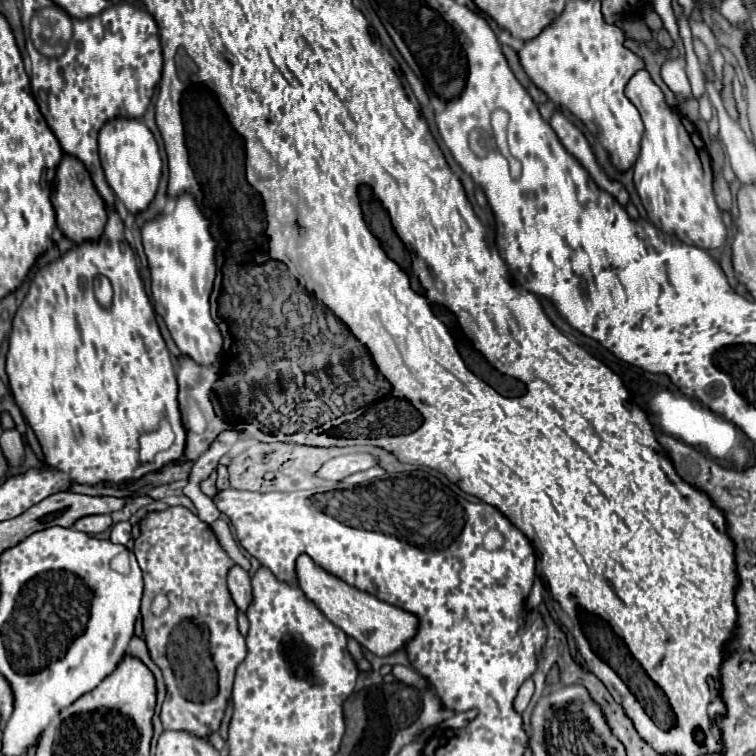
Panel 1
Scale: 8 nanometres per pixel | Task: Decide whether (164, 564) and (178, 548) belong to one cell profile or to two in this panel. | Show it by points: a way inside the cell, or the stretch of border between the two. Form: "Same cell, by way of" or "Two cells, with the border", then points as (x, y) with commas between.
Same cell, by way of (166, 560)

